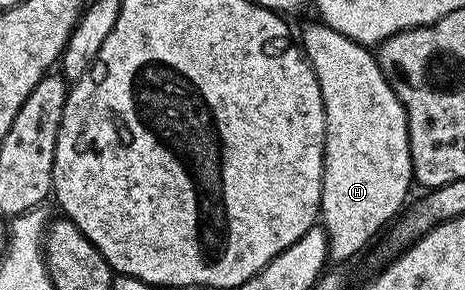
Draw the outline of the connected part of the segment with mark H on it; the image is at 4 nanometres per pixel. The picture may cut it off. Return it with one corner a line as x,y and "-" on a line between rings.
314,21
302,29
299,46
313,66
319,89
323,93
325,172
321,182
319,223
329,237
330,260
341,265
344,259
355,258
380,233
381,227
388,228
406,206
405,198
409,195
409,186
414,186
415,183
407,113
395,89
391,89
389,78
377,64
376,54
366,44
343,37
343,33

